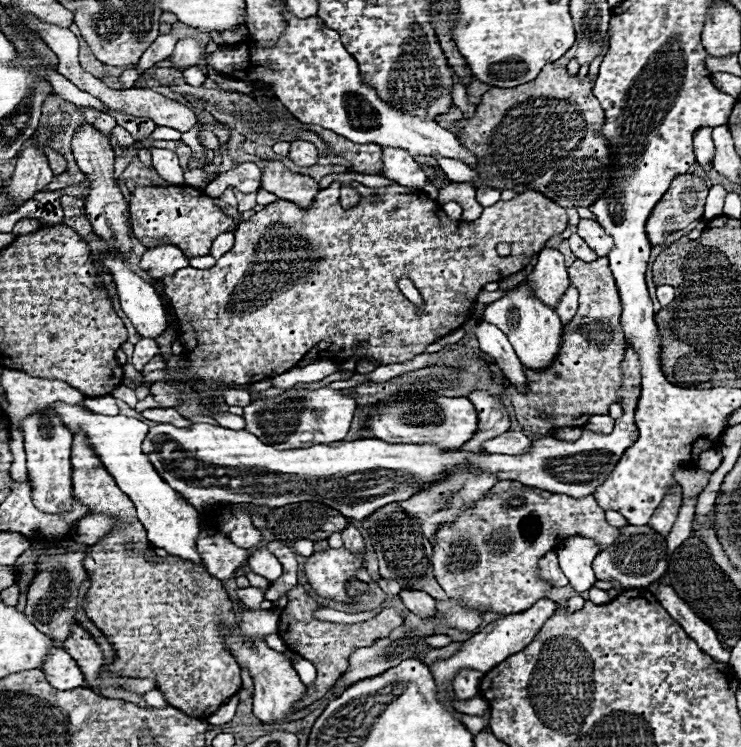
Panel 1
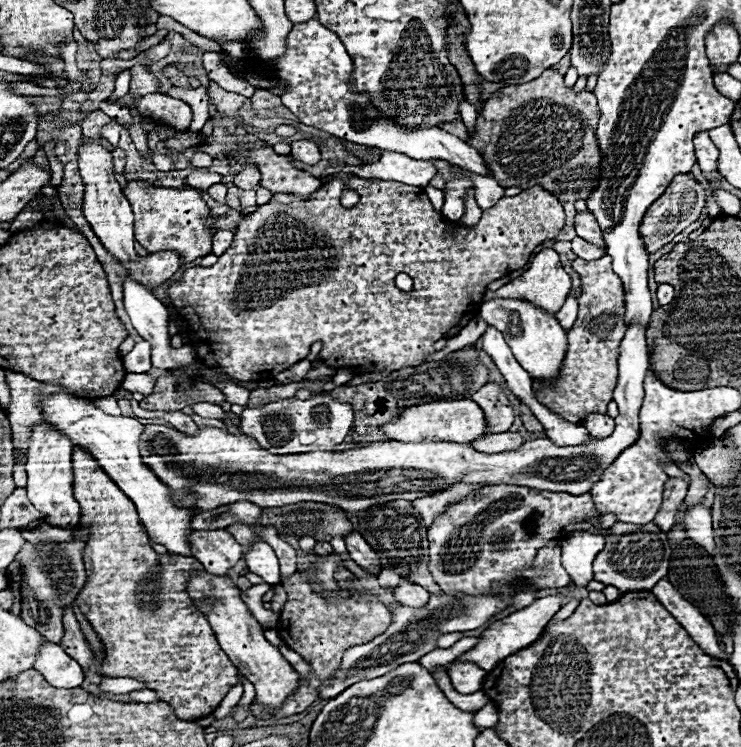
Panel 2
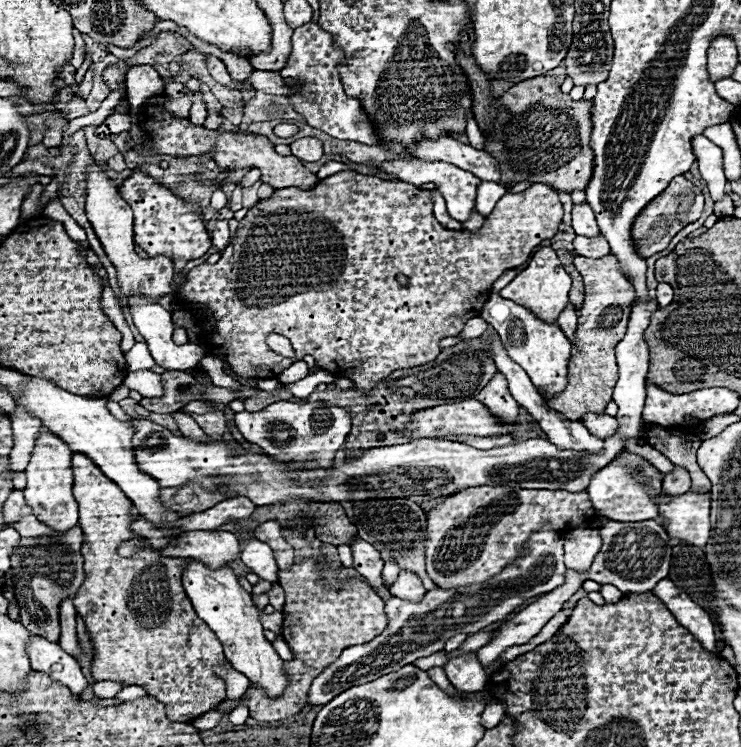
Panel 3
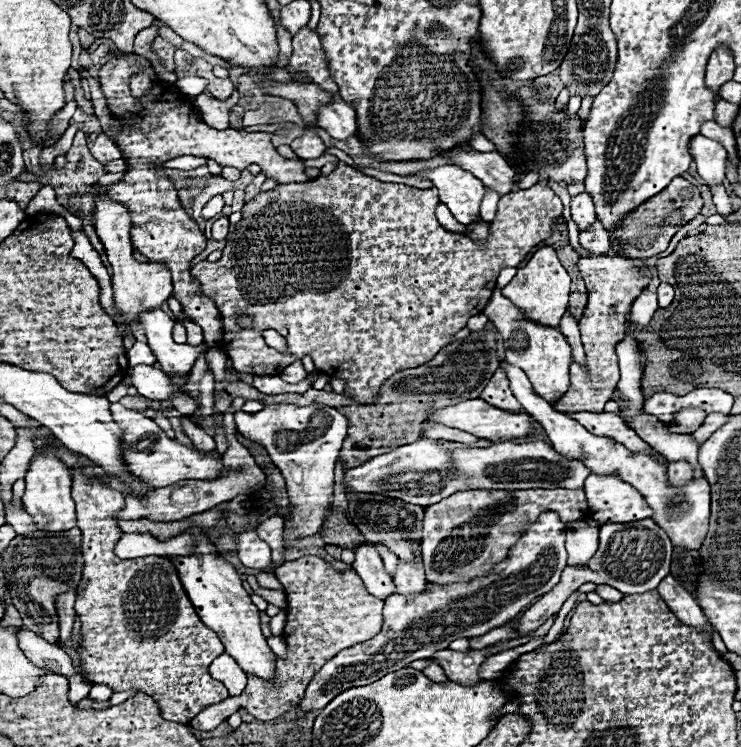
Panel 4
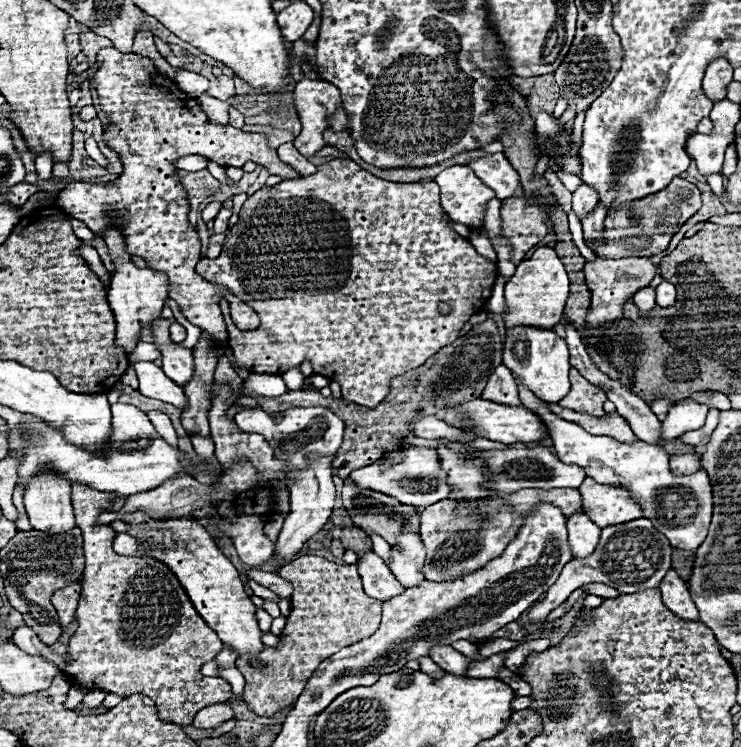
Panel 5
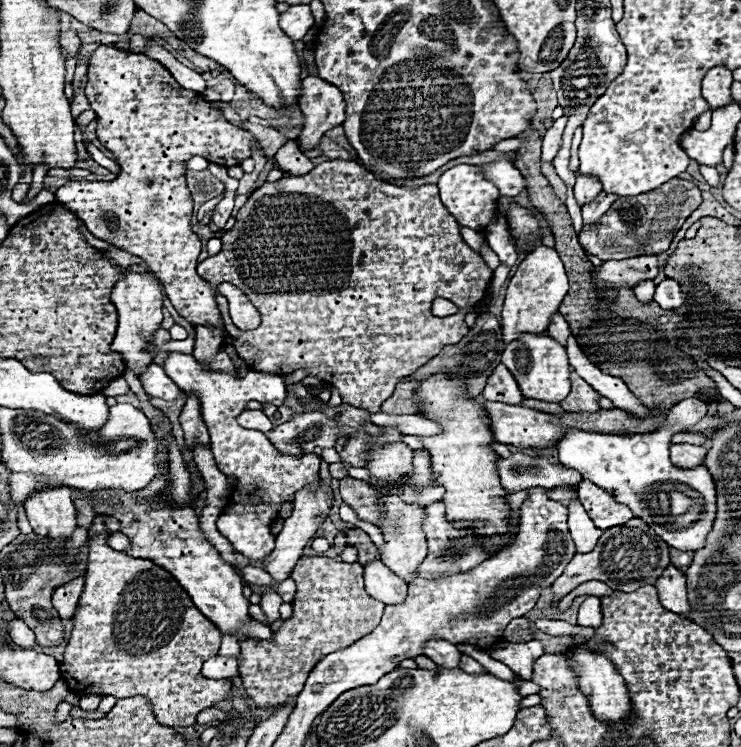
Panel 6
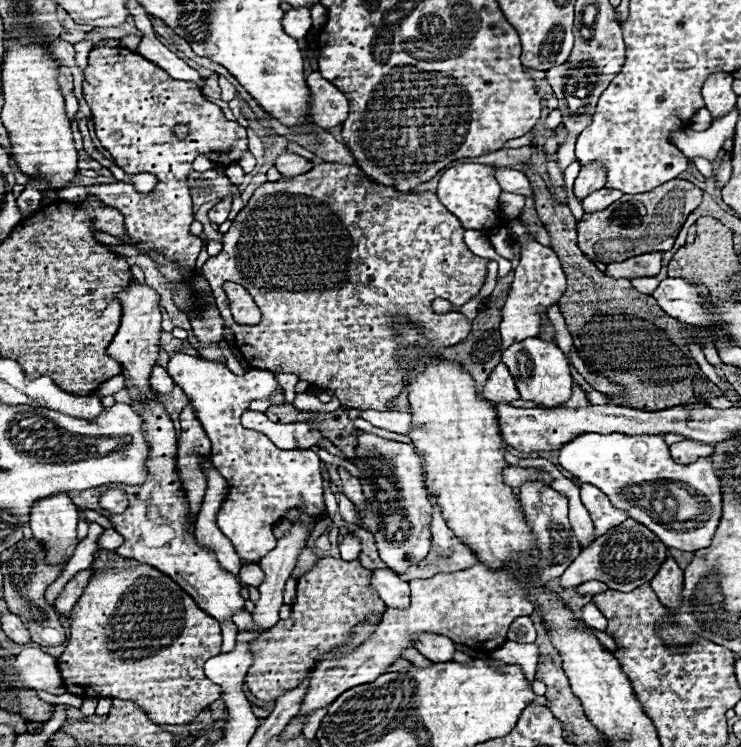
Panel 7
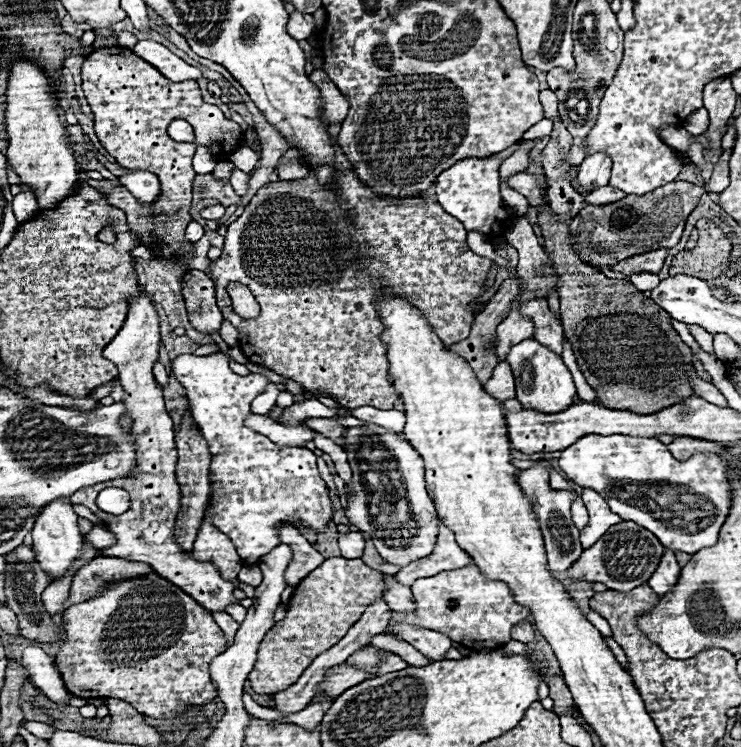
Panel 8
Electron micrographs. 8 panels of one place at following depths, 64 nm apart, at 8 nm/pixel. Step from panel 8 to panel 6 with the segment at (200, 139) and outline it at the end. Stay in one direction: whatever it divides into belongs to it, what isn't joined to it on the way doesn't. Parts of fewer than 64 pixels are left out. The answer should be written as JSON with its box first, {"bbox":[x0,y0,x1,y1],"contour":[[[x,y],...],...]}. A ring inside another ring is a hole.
{"bbox":[56,46,260,330],"contour":[[[98,46],[92,52],[86,98],[96,112],[98,140],[116,156],[122,172],[114,182],[68,182],[58,188],[56,200],[76,212],[98,240],[144,258],[168,286],[170,302],[188,322],[224,328],[216,306],[216,294],[220,293],[228,298],[232,322],[240,330],[258,328],[260,312],[238,286],[224,282],[212,290],[196,274],[202,246],[192,232],[192,198],[186,188],[186,162],[192,156],[204,156],[220,166],[238,166],[250,156],[254,136],[226,122],[202,94],[182,88],[160,62],[112,46]],[[104,212],[116,214],[120,222],[116,230],[106,226]]]}

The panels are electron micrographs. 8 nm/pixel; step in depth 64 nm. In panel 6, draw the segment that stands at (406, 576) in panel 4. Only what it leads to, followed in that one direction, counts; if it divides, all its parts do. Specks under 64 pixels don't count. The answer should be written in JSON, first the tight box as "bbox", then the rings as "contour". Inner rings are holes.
{"bbox":[380,504,428,582],"contour":[[[408,504],[408,530],[394,530],[394,534],[388,534],[380,550],[382,562],[406,582],[416,578],[414,572],[428,552],[422,530],[424,512],[426,506]]]}

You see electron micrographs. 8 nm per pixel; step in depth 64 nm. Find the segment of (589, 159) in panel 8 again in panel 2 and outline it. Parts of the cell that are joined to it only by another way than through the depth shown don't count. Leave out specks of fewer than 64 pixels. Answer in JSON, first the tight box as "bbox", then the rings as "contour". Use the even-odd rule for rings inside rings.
{"bbox":[574,212,604,246],"contour":[[[576,212],[574,216],[574,226],[576,226],[576,234],[592,244],[598,244],[598,246],[604,246],[604,238],[602,238],[602,230],[598,228],[598,222],[596,218],[592,216],[592,212]]]}

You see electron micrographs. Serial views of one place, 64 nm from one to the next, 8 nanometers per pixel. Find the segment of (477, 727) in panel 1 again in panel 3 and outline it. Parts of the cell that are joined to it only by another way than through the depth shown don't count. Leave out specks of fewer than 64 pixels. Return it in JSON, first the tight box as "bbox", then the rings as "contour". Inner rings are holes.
{"bbox":[481,703,507,729],"contour":[[[492,703],[486,706],[482,713],[481,723],[486,729],[494,728],[506,714],[507,706],[504,703]]]}

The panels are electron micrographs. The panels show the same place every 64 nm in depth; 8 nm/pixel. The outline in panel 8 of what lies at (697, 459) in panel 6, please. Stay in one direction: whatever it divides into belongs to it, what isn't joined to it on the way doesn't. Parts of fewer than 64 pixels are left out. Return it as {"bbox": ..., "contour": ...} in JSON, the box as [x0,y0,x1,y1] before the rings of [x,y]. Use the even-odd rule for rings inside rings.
{"bbox":[668,436,724,460],"contour":[[[676,436],[670,444],[668,450],[678,458],[678,460],[686,460],[690,456],[694,456],[696,452],[724,452],[724,444],[716,444],[716,442],[708,442],[708,440],[700,440],[700,438],[692,438],[692,436]]]}

